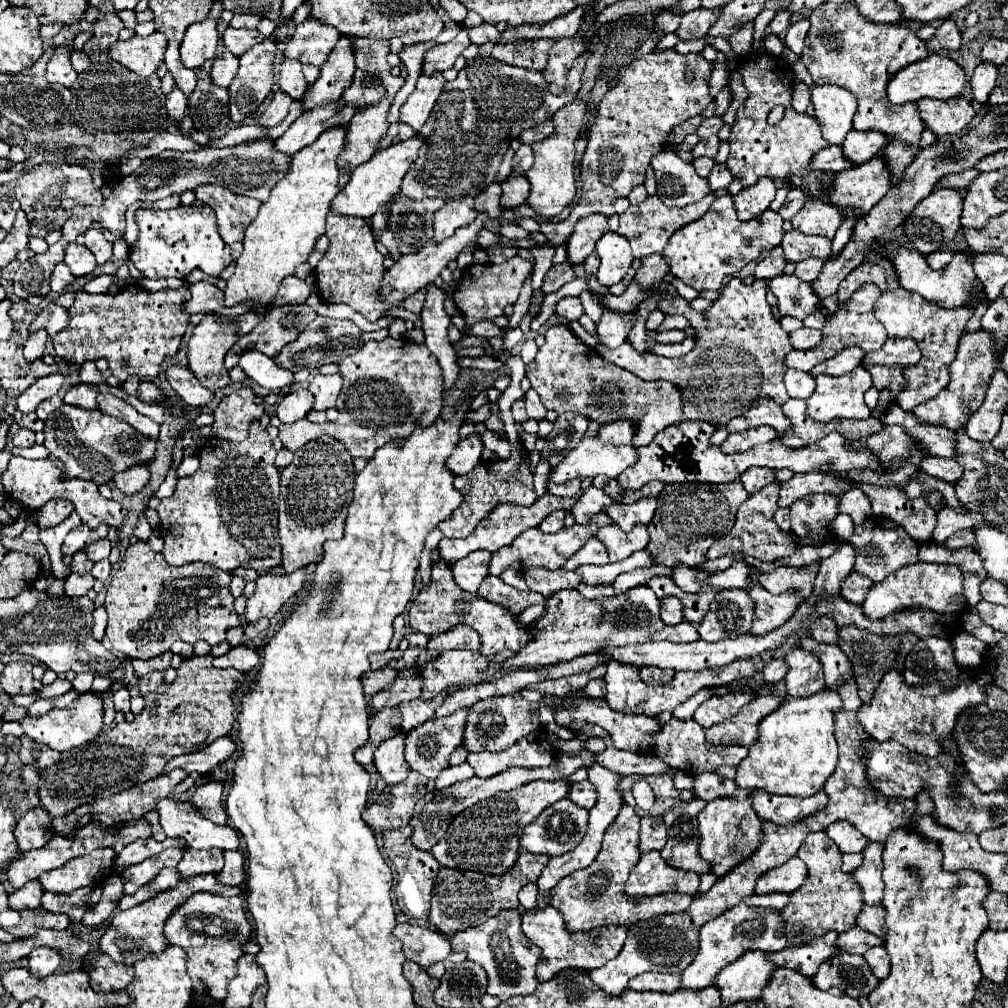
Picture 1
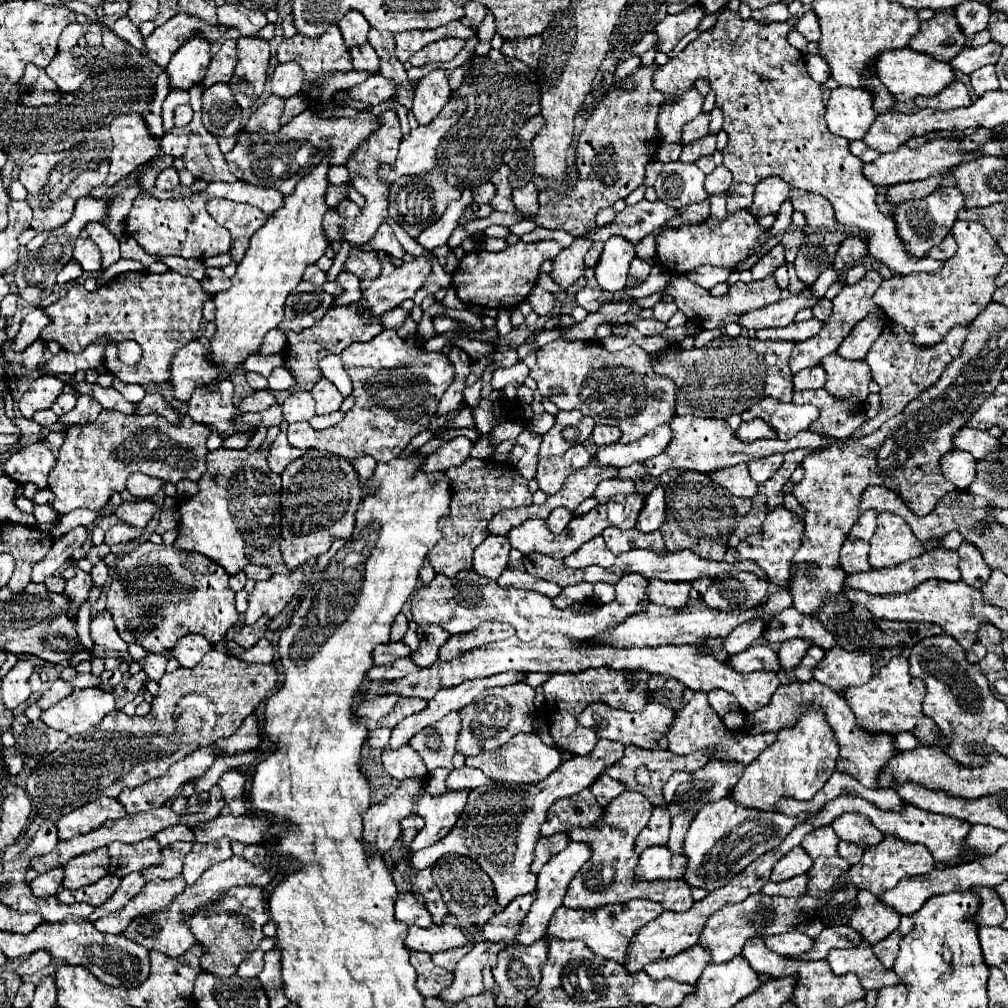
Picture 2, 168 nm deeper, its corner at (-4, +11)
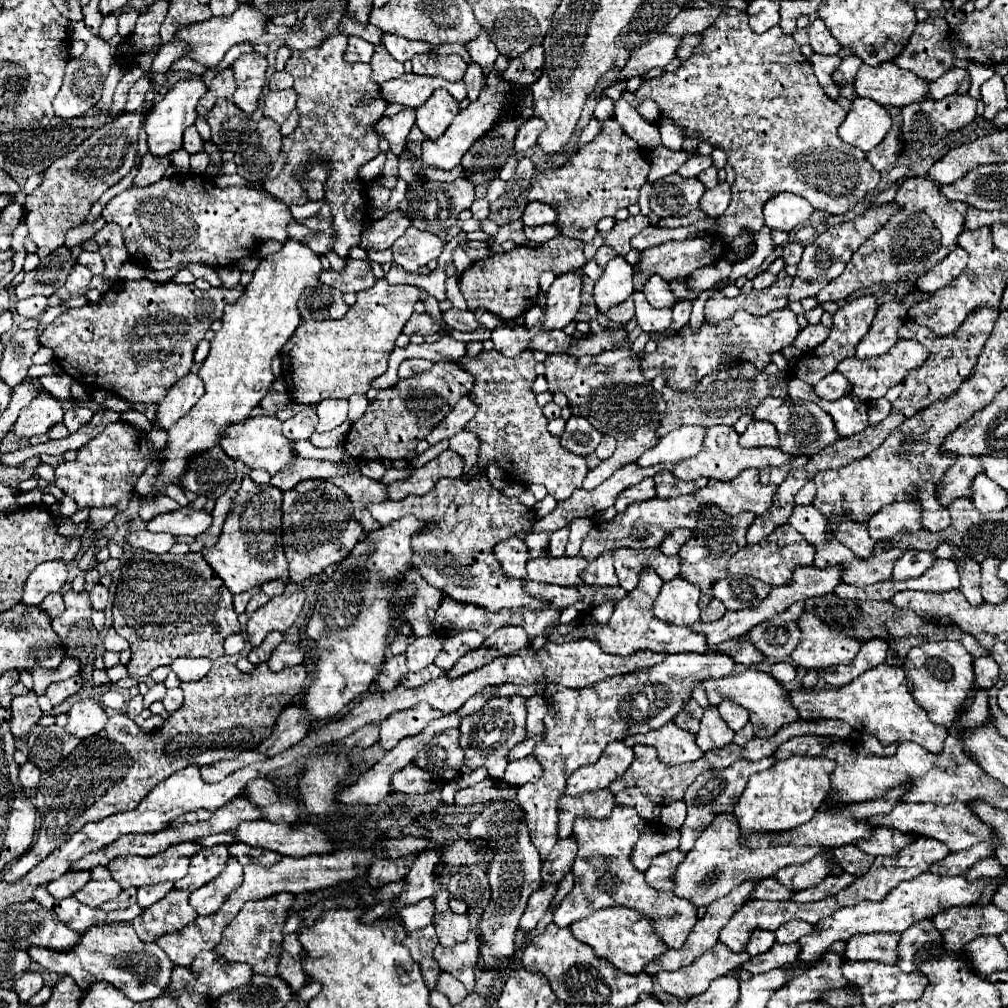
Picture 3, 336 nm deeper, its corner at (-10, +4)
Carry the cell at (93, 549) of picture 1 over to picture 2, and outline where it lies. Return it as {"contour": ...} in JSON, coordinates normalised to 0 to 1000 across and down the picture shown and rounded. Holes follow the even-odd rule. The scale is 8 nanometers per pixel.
{"contour":[[[116,519],[114,523],[110,523],[108,527],[104,527],[104,541],[116,541],[116,539],[124,539],[130,535],[136,535],[138,531],[142,531],[144,525],[136,525],[124,519]]]}

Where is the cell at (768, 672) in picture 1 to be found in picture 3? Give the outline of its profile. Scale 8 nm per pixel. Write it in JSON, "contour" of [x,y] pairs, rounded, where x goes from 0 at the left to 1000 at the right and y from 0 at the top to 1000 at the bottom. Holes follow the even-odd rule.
{"contour":[[[797,607],[791,615],[791,621],[795,625],[795,635],[785,647],[785,653],[791,661],[797,663],[822,663],[830,659],[842,659],[856,639],[852,633],[824,625],[805,607]]]}

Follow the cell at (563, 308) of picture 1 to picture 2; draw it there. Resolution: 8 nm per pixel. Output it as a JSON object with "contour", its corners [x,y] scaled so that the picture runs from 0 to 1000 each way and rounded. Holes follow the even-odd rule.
{"contour":[[[578,285],[578,287],[572,289],[570,299],[572,299],[572,303],[576,303],[576,305],[582,307],[582,309],[592,309],[592,305],[594,305],[596,299],[598,299],[598,289],[596,289],[596,287]]]}

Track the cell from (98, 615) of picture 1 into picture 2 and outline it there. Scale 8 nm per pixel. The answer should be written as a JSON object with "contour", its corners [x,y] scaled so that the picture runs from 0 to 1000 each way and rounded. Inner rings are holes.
{"contour":[[[100,606],[98,610],[94,610],[90,614],[90,632],[92,636],[102,642],[102,644],[114,644],[122,650],[122,654],[128,654],[126,650],[126,638],[118,632],[114,620],[112,620],[112,612],[108,606]]]}

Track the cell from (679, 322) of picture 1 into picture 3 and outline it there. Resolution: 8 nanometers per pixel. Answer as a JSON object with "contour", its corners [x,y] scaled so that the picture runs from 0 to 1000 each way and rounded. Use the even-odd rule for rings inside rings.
{"contour":[[[628,290],[626,294],[630,298],[630,310],[632,310],[632,321],[638,329],[660,329],[666,321],[666,308],[652,308],[644,304],[638,290]]]}

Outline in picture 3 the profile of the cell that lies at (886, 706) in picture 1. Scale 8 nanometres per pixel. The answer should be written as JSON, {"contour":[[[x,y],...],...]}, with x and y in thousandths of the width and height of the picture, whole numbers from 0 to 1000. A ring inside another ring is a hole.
{"contour":[[[868,661],[848,673],[844,679],[836,683],[820,683],[820,685],[783,685],[781,694],[791,702],[793,710],[799,714],[820,714],[832,712],[846,720],[850,726],[860,726],[868,730],[876,740],[888,736],[910,736],[924,748],[934,748],[936,734],[939,732],[939,724],[922,716],[920,708],[906,696],[896,663],[892,661]]]}

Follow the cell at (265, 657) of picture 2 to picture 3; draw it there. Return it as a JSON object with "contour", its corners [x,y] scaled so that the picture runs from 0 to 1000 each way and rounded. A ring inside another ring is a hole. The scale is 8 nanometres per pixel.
{"contour":[[[279,639],[267,653],[265,661],[271,665],[271,667],[279,667],[281,663],[287,663],[287,661],[295,661],[295,659],[301,659],[303,657],[303,645],[299,645],[297,639]]]}

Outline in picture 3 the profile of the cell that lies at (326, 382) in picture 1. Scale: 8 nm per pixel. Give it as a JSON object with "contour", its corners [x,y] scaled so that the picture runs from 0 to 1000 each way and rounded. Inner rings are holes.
{"contour":[[[322,397],[314,403],[314,413],[316,413],[316,421],[313,425],[313,429],[328,429],[330,425],[334,425],[336,421],[340,421],[344,417],[344,397]]]}

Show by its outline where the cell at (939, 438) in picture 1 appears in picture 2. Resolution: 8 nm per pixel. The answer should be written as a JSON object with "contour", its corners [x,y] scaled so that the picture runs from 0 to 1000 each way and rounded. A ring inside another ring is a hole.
{"contour":[[[965,424],[949,426],[947,434],[945,434],[945,439],[947,439],[947,445],[961,447],[967,455],[975,455],[977,449],[991,445],[991,438],[989,436],[985,436],[977,428],[965,426]]]}

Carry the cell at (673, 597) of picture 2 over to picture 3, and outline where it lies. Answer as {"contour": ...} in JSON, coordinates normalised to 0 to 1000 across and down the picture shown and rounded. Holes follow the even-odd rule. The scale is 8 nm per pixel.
{"contour":[[[680,573],[658,579],[656,589],[648,601],[648,611],[672,621],[688,621],[693,615],[693,583]]]}

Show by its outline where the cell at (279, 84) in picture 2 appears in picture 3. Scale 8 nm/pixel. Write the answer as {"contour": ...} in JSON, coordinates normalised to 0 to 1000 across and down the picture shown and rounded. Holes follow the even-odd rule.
{"contour":[[[275,89],[275,91],[265,91],[261,97],[261,113],[275,123],[281,123],[289,109],[293,107],[295,93],[293,89]]]}

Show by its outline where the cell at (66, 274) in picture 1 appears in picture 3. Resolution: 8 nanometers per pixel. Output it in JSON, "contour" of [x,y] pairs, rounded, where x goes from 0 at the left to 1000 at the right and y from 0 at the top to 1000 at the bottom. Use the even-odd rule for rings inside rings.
{"contour":[[[76,262],[76,264],[72,264],[72,268],[70,268],[70,272],[68,272],[66,280],[64,280],[64,286],[70,292],[76,292],[76,290],[80,290],[80,288],[86,286],[86,282],[88,282],[90,276],[92,276],[92,272],[88,270],[88,266]]]}

